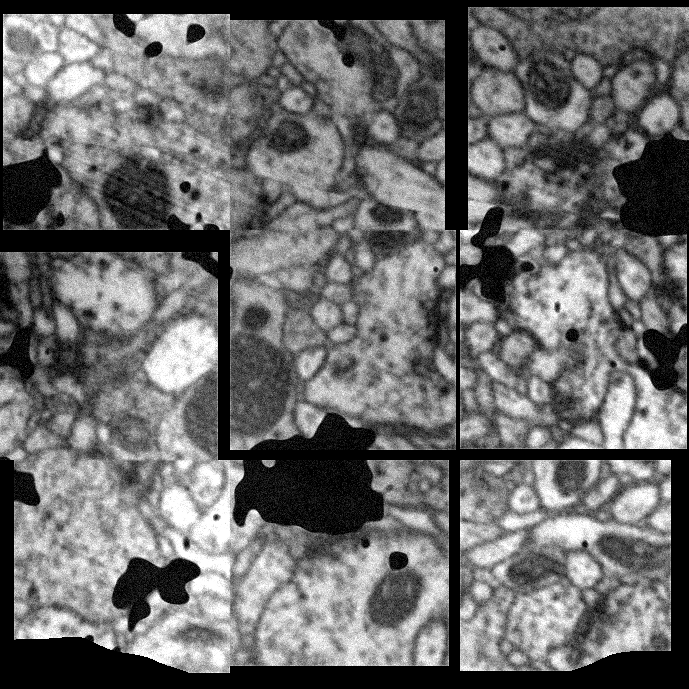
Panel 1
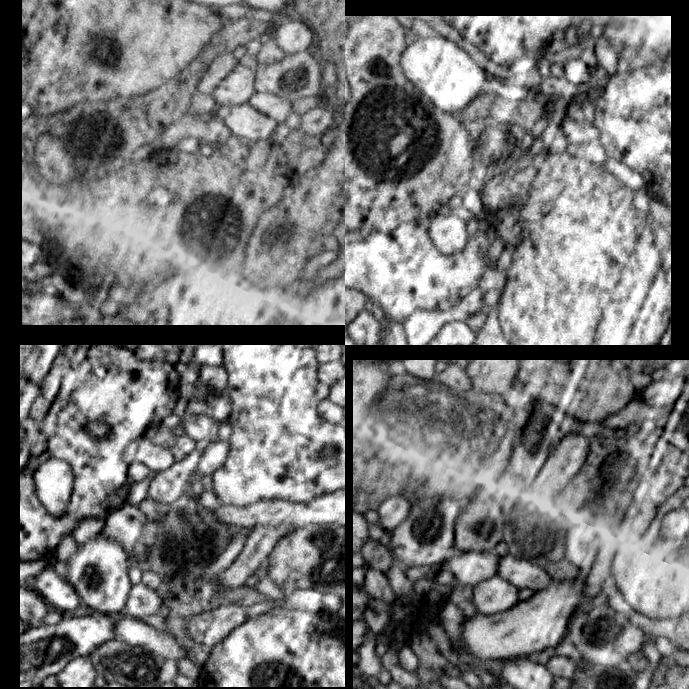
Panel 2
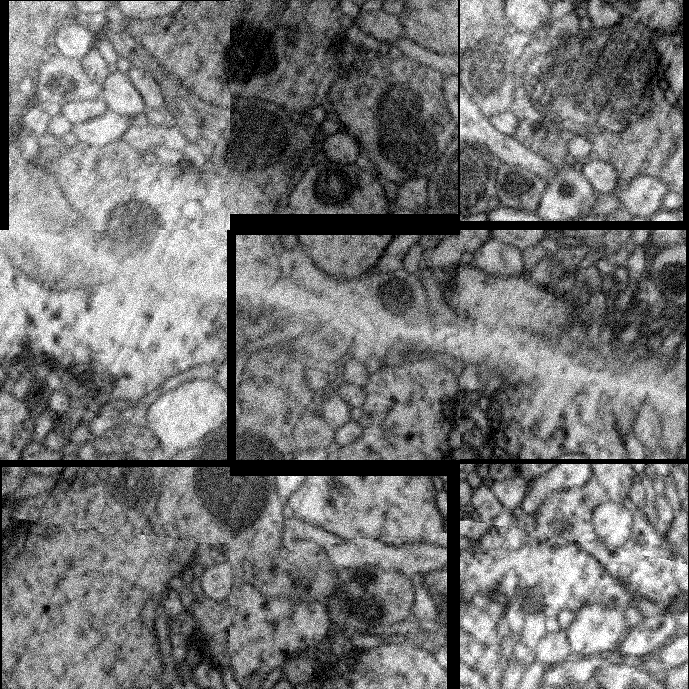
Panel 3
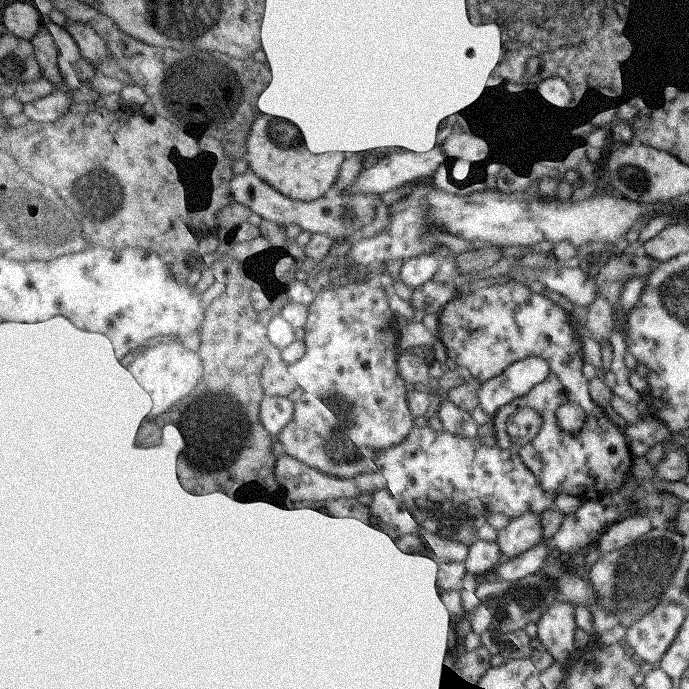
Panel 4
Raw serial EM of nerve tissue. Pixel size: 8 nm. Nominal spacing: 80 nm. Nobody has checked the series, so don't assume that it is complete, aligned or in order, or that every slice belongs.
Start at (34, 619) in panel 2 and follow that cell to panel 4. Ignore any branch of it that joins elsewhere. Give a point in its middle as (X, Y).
(620, 535)

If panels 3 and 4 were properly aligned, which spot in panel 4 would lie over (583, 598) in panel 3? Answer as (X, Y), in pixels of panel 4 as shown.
(511, 497)

